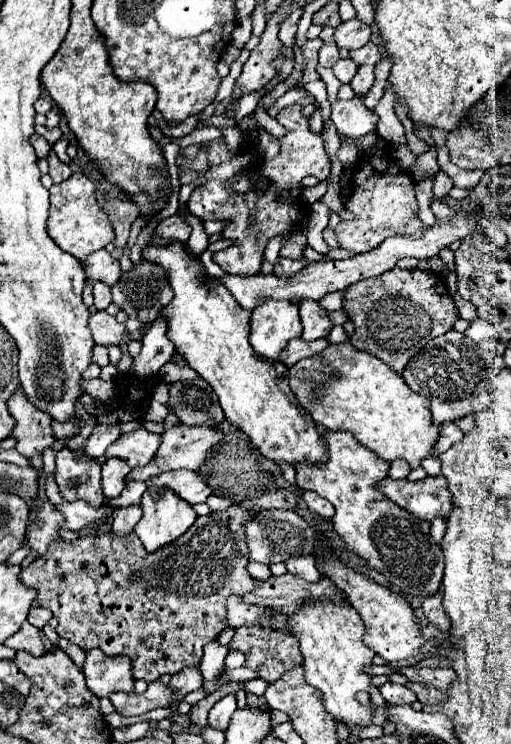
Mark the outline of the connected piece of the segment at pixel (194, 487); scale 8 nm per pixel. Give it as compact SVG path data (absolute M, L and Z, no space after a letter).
M173 470L173 472L163 472L161 476L153 478L151 482L147 482L149 492L155 496L159 490L163 488L171 488L177 496L181 496L183 500L187 500L189 504L197 504L197 502L205 502L207 496L213 494L213 490L209 488L207 480L203 474L195 472L195 470Z

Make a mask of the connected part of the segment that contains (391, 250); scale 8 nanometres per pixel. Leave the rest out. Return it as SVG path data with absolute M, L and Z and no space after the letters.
M463 206L457 210L457 216L453 218L453 222L437 222L435 226L429 226L421 238L411 238L411 236L393 236L387 238L383 244L379 244L379 248L373 248L371 252L365 254L357 254L355 258L349 260L327 260L327 262L313 262L307 264L295 278L291 280L283 280L277 278L275 274L263 276L263 274L255 274L255 276L233 276L233 274L225 274L223 278L219 278L221 284L225 284L225 288L233 294L233 298L239 302L241 308L253 310L255 306L259 306L261 300L303 300L303 298L311 298L311 300L321 300L325 294L335 292L335 290L345 290L349 284L365 280L369 276L379 276L387 270L391 270L401 258L431 258L435 256L441 248L449 246L451 242L463 240L469 232L473 230L483 230L477 222L469 220L467 214L469 212L477 212L477 208L471 206Z

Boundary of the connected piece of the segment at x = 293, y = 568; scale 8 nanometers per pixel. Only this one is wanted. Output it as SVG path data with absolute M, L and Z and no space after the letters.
M299 556L299 558L291 558L285 562L287 570L295 576L301 576L307 582L319 582L321 580L321 572L315 566L315 556Z

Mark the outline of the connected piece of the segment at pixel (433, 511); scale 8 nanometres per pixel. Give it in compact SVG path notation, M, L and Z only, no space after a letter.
M427 476L419 482L385 478L377 484L377 488L383 490L385 496L399 508L405 508L429 524L435 518L447 518L453 508L453 496L443 476Z

